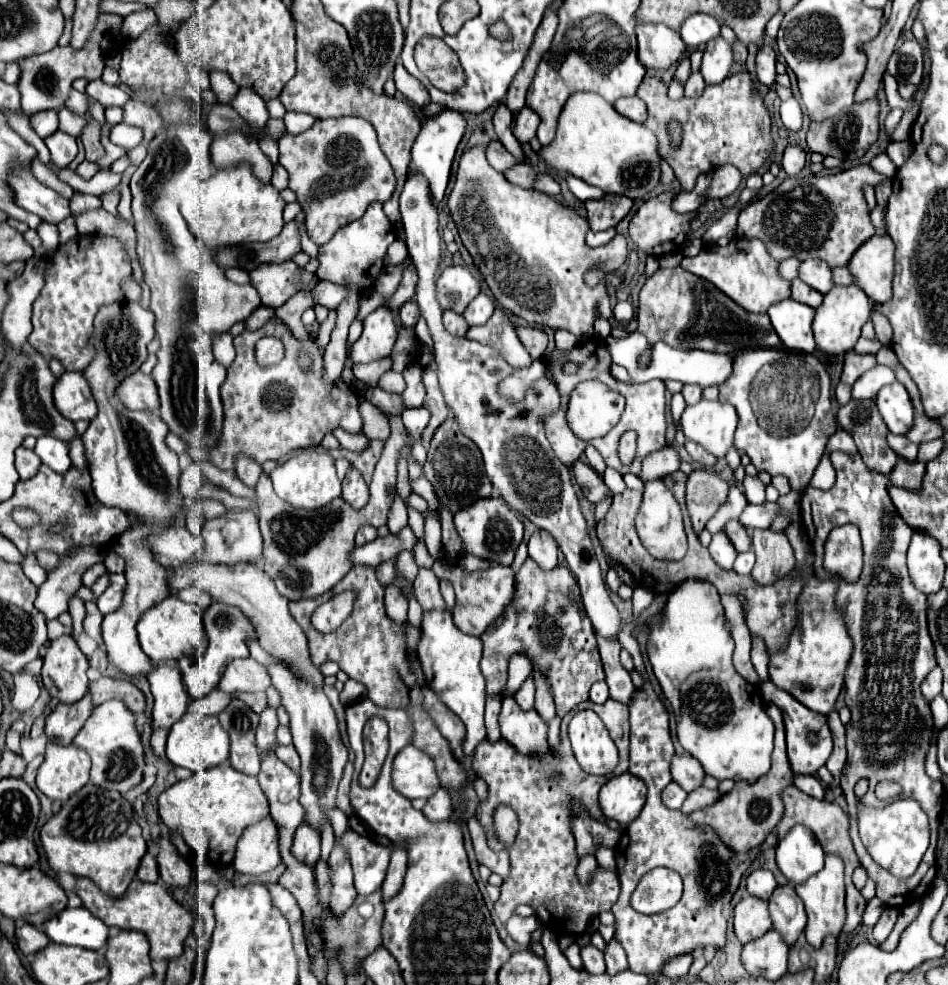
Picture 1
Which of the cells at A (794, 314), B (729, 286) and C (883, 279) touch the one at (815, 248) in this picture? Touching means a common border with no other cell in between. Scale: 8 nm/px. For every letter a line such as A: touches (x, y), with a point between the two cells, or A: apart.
A: apart
B: touches (761, 241)
C: touches (859, 247)

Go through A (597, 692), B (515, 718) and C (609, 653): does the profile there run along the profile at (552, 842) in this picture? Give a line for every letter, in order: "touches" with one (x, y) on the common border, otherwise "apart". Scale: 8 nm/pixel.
A: touches (597, 703)
B: touches (522, 753)
C: touches (618, 701)

